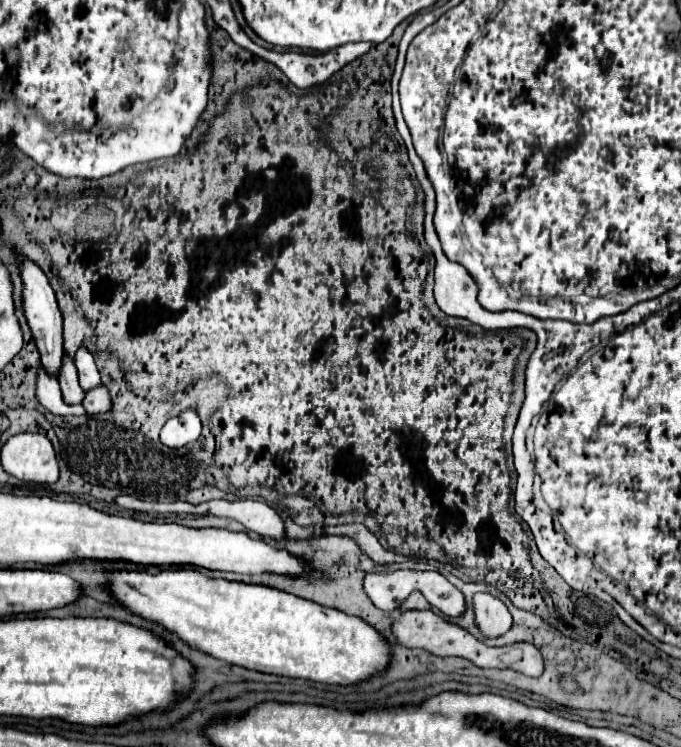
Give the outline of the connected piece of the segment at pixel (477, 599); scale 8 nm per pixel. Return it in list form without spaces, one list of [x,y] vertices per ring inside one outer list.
[[[476,593],[472,597],[474,621],[484,637],[500,637],[512,627],[512,615],[502,599],[492,593]]]

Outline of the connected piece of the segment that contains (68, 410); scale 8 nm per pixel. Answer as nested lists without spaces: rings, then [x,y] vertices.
[[[42,367],[38,371],[38,401],[54,415],[86,415],[82,405],[66,405],[60,395],[60,385]]]

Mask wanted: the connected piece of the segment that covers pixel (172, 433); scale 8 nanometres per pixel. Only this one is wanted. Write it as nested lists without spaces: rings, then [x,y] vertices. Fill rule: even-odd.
[[[186,409],[180,415],[166,421],[160,433],[160,443],[170,449],[180,449],[200,437],[200,419],[196,415],[196,409]]]

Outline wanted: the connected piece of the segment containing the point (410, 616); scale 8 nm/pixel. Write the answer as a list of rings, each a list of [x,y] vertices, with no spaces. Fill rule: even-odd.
[[[402,611],[398,619],[392,621],[392,635],[404,647],[420,647],[438,657],[466,657],[478,667],[498,667],[498,669],[516,669],[524,675],[542,675],[544,673],[544,659],[536,645],[532,643],[512,643],[504,647],[488,647],[476,637],[472,637],[464,627],[458,623],[446,621],[444,617],[436,615],[434,611]]]

